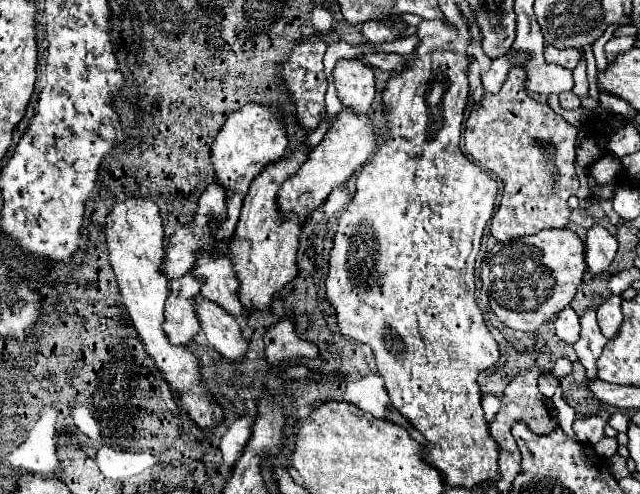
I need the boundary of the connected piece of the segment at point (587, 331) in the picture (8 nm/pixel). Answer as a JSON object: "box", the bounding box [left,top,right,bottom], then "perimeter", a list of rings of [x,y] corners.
{"box":[573,309,607,379],"perimeter":[[[587,309],[579,317],[579,321],[581,321],[581,335],[579,335],[579,341],[573,345],[573,349],[575,349],[577,361],[585,367],[587,377],[597,379],[597,375],[595,375],[595,359],[599,359],[607,339],[599,331],[595,309]]]}

